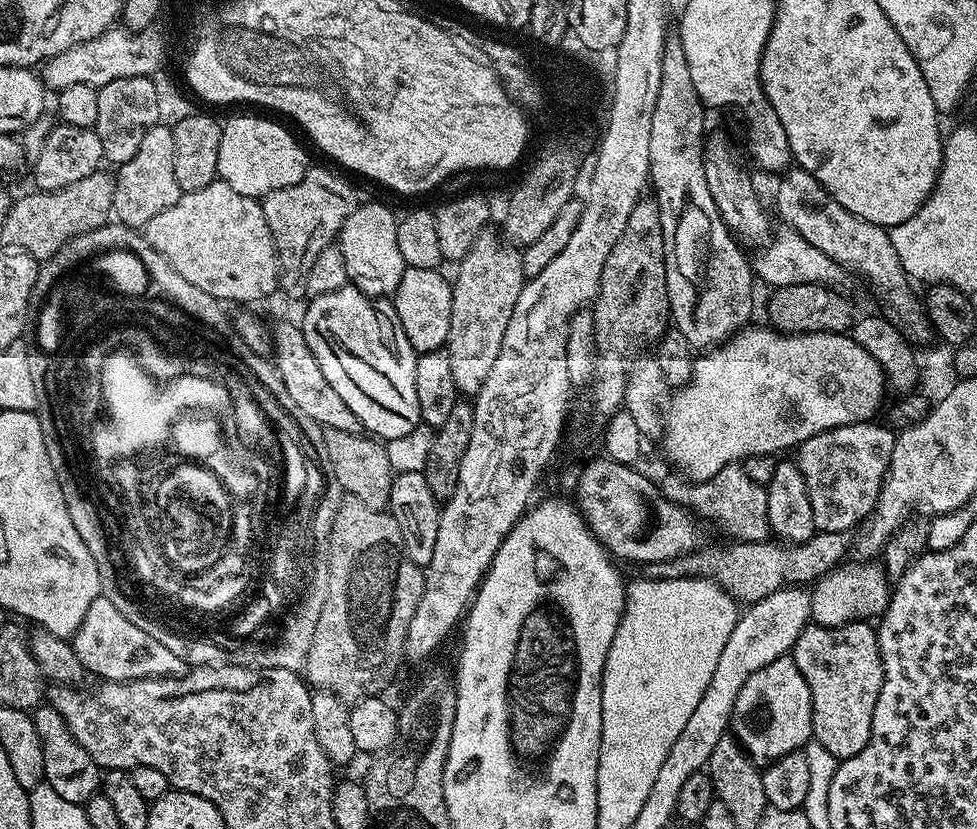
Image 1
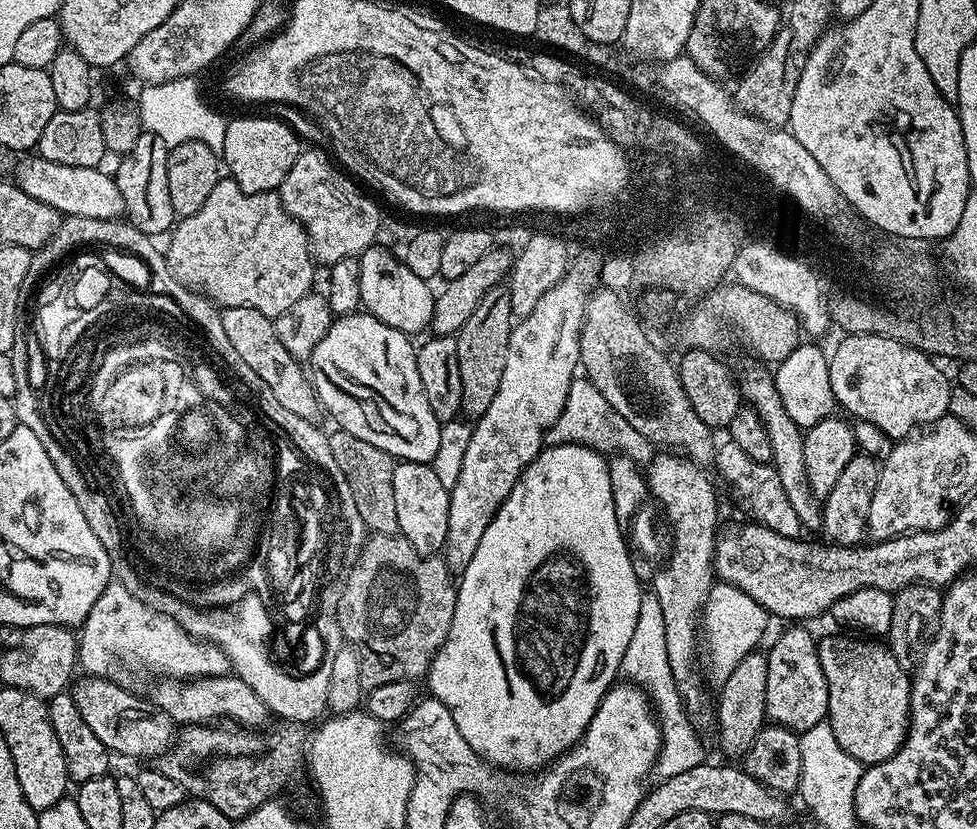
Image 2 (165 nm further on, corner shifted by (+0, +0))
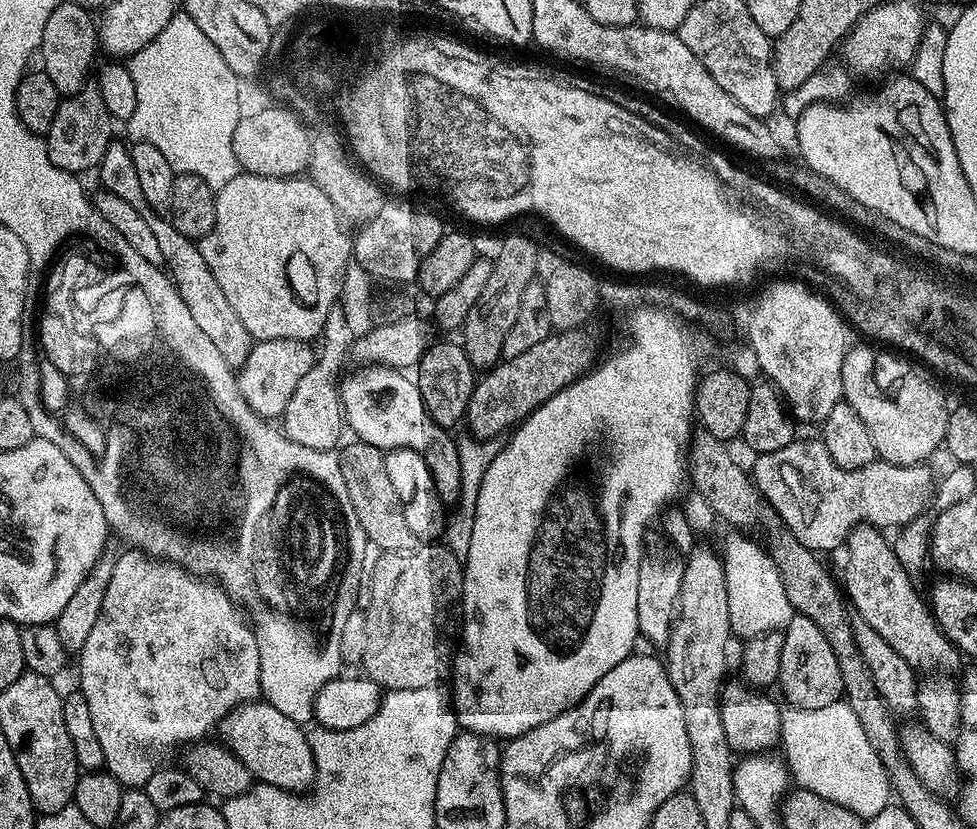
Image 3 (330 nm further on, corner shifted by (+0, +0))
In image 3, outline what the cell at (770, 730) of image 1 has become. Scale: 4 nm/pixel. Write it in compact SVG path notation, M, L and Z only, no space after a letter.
M793 615L792 621L782 631L784 641L778 689L788 699L787 703L802 710L822 710L822 706L837 703L844 691L842 670L838 670L838 658L834 658L826 634L822 634L810 618L798 615Z

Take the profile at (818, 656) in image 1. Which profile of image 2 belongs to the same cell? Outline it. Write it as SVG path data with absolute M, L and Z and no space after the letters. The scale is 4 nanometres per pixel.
M820 636L816 649L822 662L822 672L826 674L828 686L828 715L826 722L834 730L834 738L842 750L853 756L859 764L869 765L886 762L893 756L908 736L908 716L910 698L912 697L912 682L910 672L900 665L895 651L887 643L875 644L872 638L855 640L852 636Z

